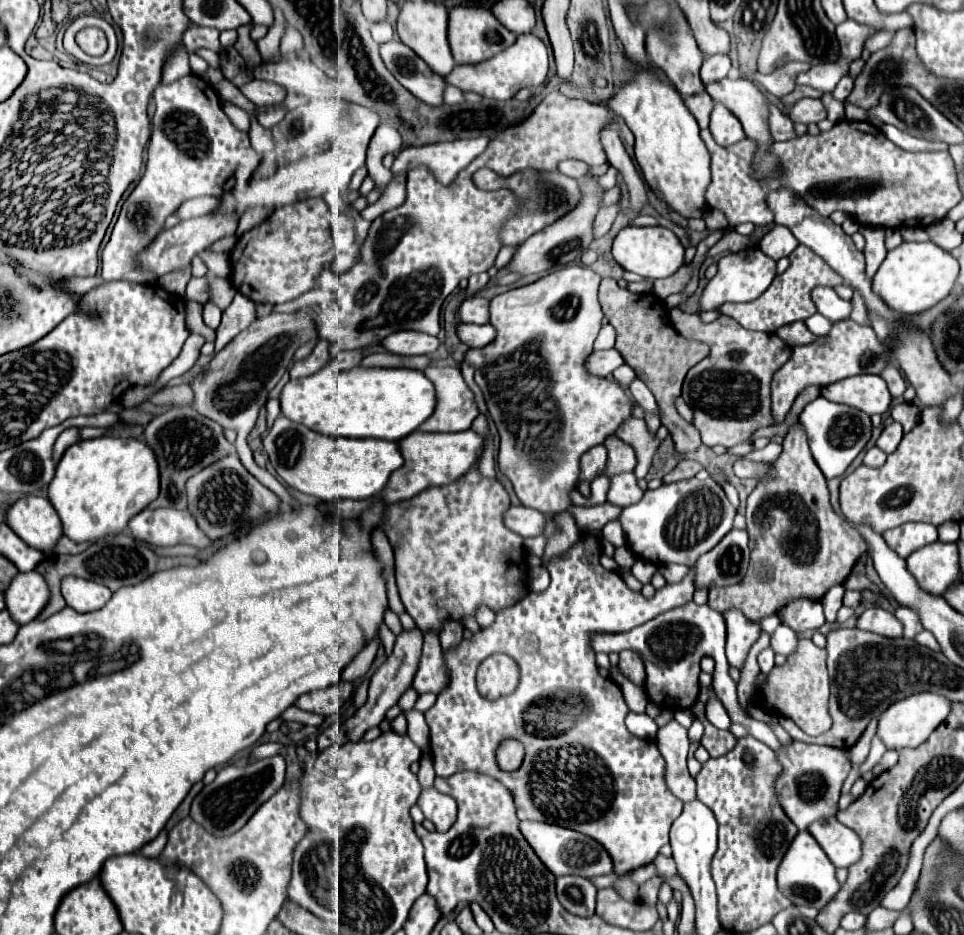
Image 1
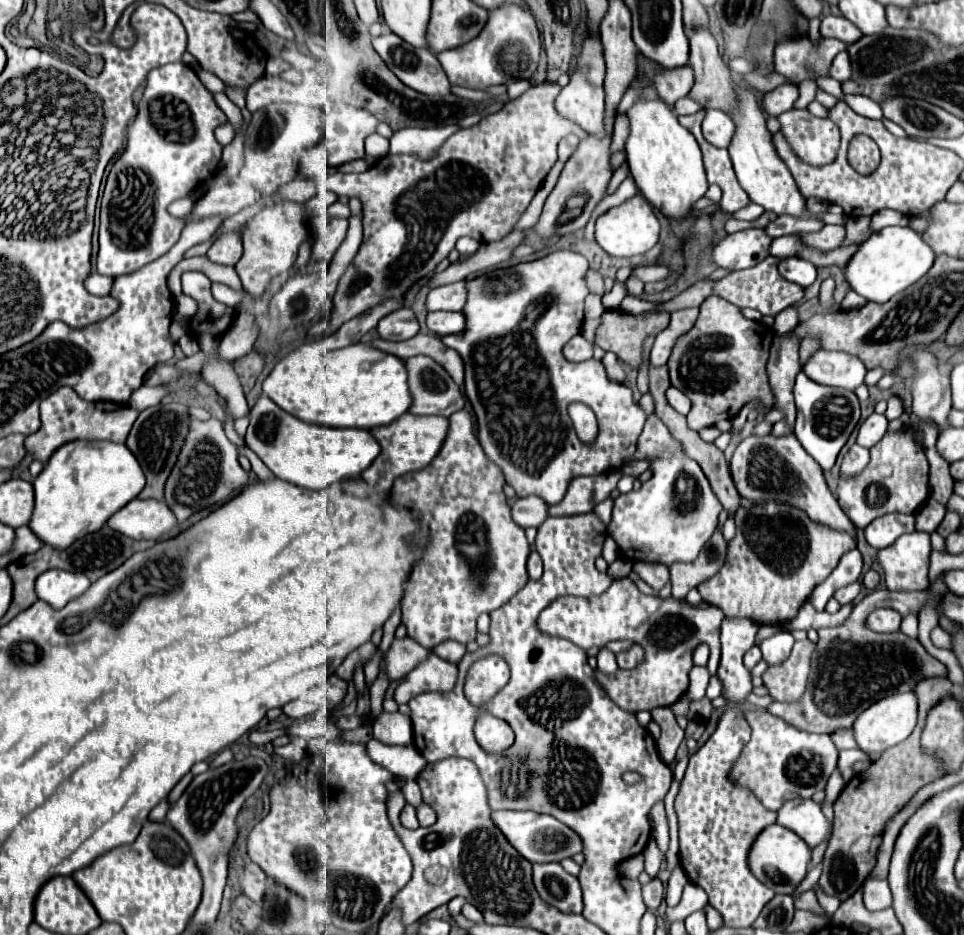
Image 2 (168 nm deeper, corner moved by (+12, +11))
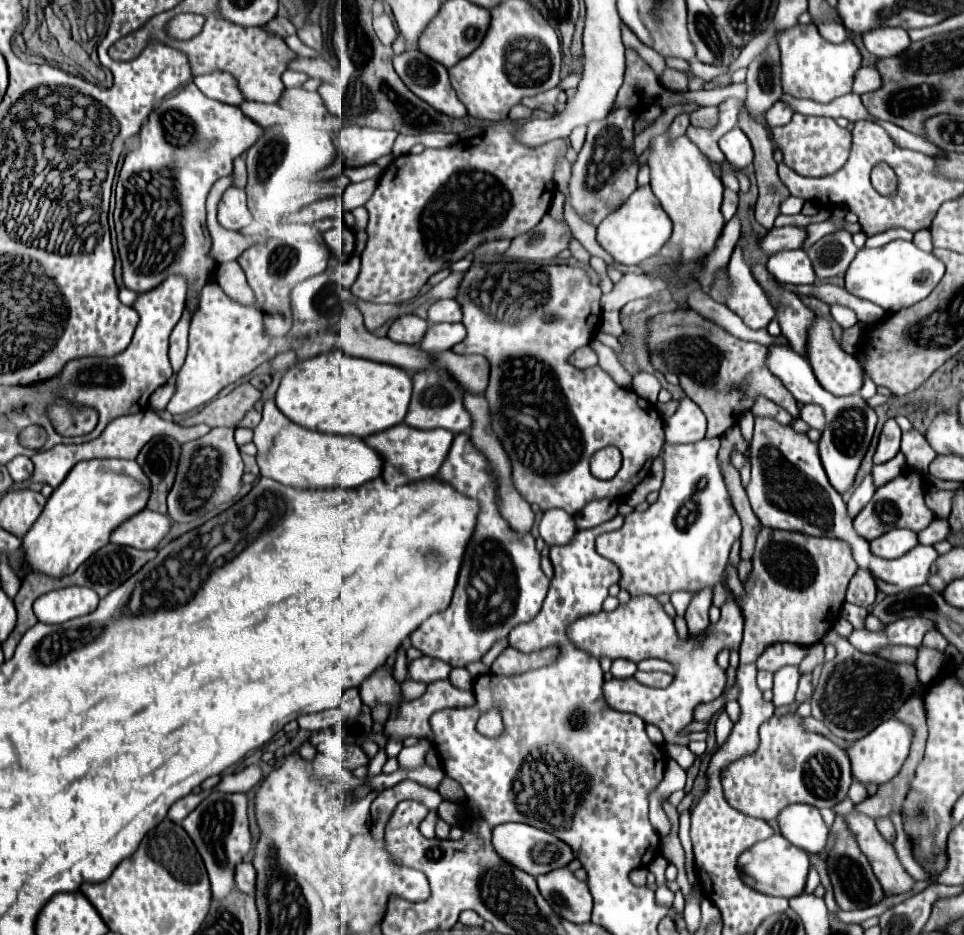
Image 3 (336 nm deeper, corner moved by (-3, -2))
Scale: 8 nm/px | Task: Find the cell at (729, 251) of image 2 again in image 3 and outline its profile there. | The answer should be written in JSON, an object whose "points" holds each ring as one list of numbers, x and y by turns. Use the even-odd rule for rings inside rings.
{"points":[[784,226,784,228,772,228,768,234,760,240,760,250,770,258,772,254,778,254,780,250,798,250,806,238,804,228,796,226]]}

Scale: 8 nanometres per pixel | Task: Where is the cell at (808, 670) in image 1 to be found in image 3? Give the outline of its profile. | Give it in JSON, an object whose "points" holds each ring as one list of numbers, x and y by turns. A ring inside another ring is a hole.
{"points":[[802,674,800,678,800,686,798,686,798,692,796,692,796,704,802,704,802,702,808,702,810,696,812,696,812,674]]}

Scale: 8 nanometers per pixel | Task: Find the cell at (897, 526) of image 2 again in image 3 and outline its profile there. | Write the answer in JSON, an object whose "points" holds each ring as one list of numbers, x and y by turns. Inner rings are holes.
{"points":[[890,530,888,534,876,538,870,542,870,548,880,558,900,558,906,552,910,552,914,546,918,546,918,534,912,530]]}

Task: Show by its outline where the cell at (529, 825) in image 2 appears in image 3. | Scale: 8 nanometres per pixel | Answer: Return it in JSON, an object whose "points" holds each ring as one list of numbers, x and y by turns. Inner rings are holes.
{"points":[[500,824,500,826,496,826,492,832,492,844,504,860,508,858,510,864,520,866,522,870,526,870,532,876,540,876,540,874,548,874,552,870,564,868,576,858,574,850,566,842,562,842,554,834,548,834,548,832,528,826,528,824]]}

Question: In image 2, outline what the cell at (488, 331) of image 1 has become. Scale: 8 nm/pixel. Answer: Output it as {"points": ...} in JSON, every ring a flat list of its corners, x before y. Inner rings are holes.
{"points":[[451,311,427,313,427,327,441,337,451,333,461,333,465,329,465,317,461,313,451,313]]}

